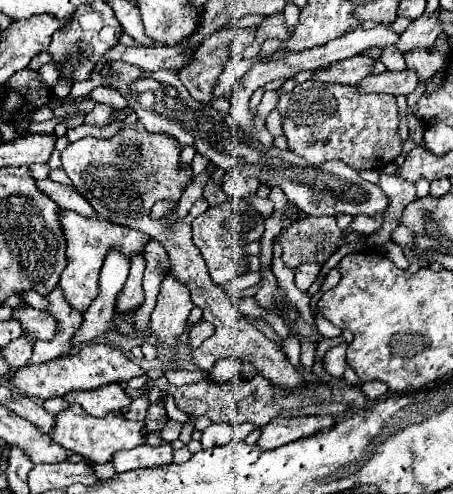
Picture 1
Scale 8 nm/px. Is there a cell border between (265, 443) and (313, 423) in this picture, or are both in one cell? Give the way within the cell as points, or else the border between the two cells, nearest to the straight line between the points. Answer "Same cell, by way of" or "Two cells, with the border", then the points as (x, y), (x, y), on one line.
Same cell, by way of (276, 442), (296, 430)

